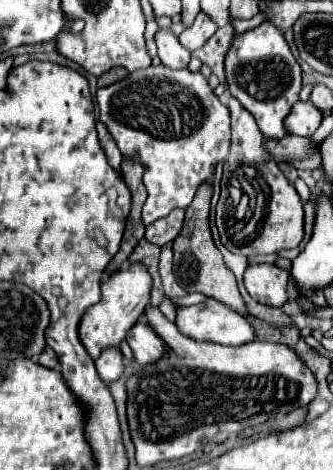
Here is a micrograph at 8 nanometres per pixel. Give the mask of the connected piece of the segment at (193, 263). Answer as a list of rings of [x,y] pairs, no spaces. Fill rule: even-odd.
[[[203,183],[197,189],[197,195],[193,199],[193,203],[187,207],[185,213],[185,227],[181,231],[181,235],[173,241],[173,273],[177,277],[177,283],[187,291],[187,293],[203,293],[205,297],[217,299],[221,303],[225,303],[227,307],[231,307],[233,311],[237,311],[239,315],[249,315],[247,313],[247,305],[237,289],[237,281],[233,277],[233,273],[225,267],[223,257],[219,253],[219,249],[213,243],[211,237],[211,229],[209,229],[209,201],[211,201],[211,185]]]

